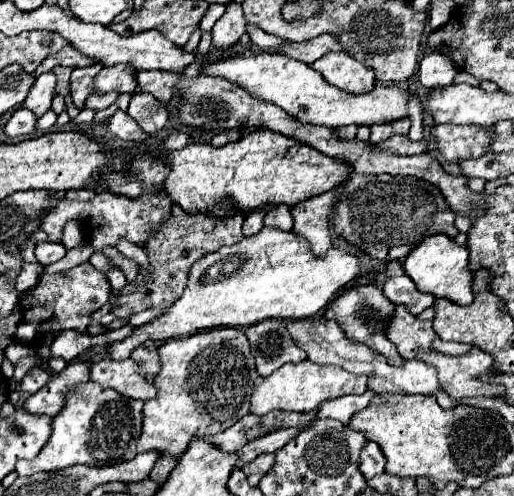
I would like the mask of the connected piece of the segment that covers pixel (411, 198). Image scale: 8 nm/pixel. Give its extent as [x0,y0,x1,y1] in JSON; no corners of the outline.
[333,174,459,260]

